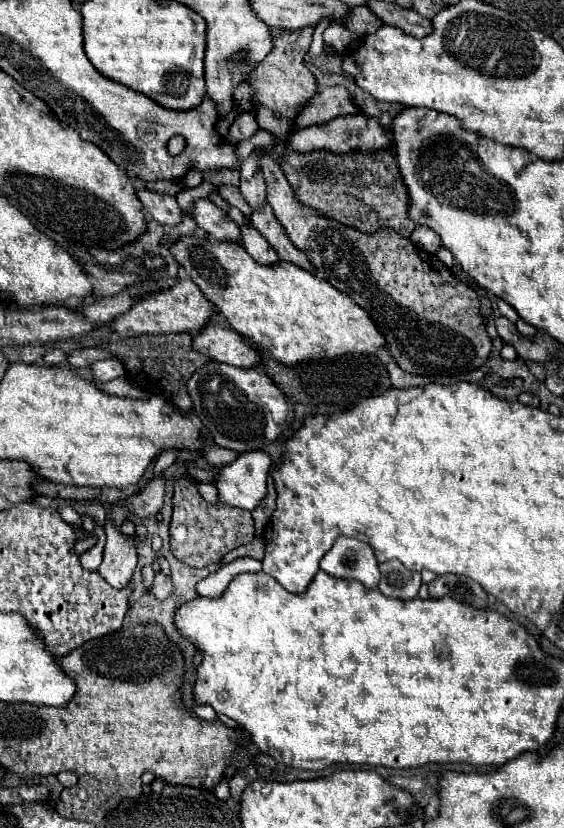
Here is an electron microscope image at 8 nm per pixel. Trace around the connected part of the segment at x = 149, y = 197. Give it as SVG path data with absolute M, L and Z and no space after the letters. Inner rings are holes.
M142 190L138 192L140 202L144 204L144 210L160 224L178 224L182 218L182 210L176 202L174 196L168 194L158 194L158 192L150 192L150 190Z

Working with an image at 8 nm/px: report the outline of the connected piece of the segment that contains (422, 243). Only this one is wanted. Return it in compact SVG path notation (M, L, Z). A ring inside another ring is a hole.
M416 228L416 230L412 232L412 242L414 242L418 248L426 250L426 252L436 252L438 246L440 246L438 236L436 236L430 228Z

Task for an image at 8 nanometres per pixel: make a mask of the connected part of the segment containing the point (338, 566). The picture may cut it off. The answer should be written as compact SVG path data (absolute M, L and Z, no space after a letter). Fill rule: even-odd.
M338 536L332 550L324 554L324 564L320 564L320 570L334 578L356 578L366 588L376 588L380 580L378 560L368 548L368 544Z

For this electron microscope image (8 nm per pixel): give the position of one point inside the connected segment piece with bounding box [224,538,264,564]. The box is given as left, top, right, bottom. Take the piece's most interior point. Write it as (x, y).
(255, 549)

